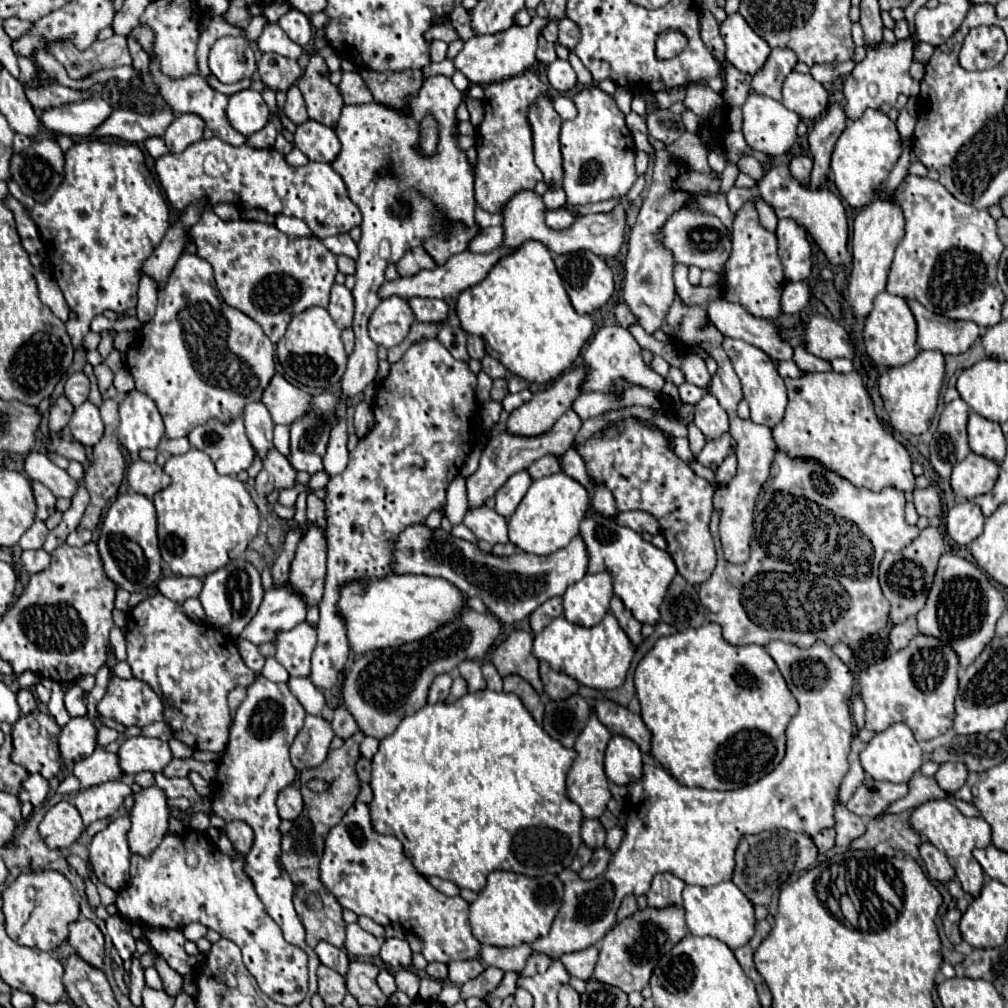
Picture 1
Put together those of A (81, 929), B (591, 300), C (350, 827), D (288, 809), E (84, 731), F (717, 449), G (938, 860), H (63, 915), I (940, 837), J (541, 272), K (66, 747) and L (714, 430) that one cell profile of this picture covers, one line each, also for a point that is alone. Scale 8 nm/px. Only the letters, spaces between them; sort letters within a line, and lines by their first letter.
A
B
C
D
E K
F
G
H
I
J
L

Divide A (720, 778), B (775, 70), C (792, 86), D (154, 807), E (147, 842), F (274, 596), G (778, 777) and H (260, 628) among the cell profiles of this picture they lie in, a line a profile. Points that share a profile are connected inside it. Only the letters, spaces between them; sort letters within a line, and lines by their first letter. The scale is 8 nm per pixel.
A
B
C
D E
F H
G

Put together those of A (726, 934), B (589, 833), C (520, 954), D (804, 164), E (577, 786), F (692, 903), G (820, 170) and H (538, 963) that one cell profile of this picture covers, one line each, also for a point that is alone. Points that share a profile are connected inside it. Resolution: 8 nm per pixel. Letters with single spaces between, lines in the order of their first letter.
A F
B
C
D
E
G
H

